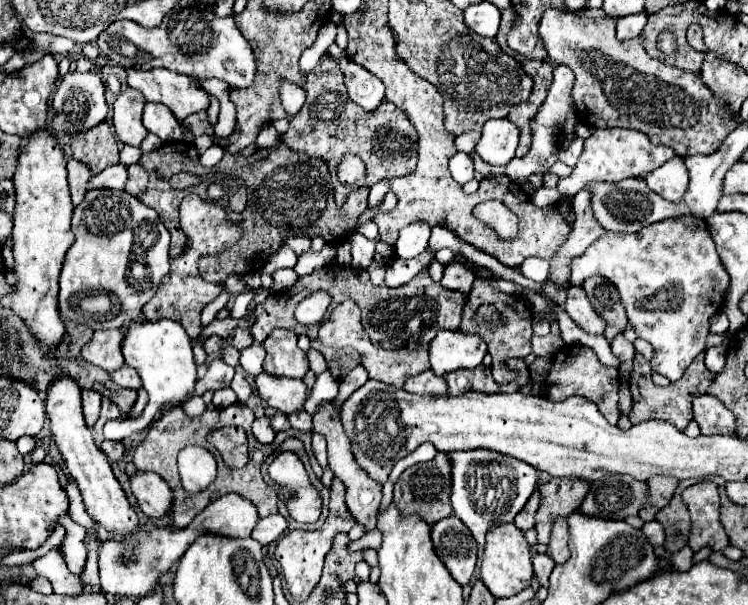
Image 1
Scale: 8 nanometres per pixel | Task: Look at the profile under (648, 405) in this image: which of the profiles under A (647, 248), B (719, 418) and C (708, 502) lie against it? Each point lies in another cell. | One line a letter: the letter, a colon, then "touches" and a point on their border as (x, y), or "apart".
A: touches (688, 366)
B: touches (691, 404)
C: apart

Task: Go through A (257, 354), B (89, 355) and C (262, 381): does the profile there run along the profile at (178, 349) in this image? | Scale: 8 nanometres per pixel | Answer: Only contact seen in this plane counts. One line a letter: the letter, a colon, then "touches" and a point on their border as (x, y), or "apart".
A: apart
B: touches (119, 347)
C: apart

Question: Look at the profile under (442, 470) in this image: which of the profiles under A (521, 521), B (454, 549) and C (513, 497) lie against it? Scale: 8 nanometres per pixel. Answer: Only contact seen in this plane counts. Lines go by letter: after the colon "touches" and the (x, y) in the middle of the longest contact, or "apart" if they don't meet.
A: apart
B: touches (442, 518)
C: touches (450, 484)

